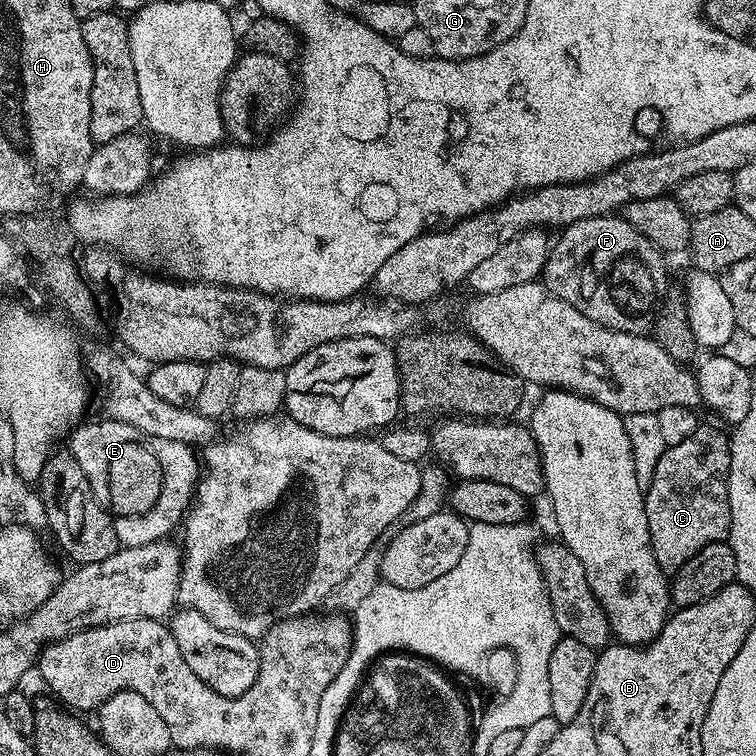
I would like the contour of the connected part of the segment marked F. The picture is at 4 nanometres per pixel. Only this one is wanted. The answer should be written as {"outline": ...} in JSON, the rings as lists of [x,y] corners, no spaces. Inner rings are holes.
{"outline":[[[620,214],[582,218],[582,222],[574,222],[557,236],[560,237],[557,240],[555,237],[542,273],[542,283],[548,291],[562,298],[562,302],[570,302],[574,310],[582,310],[586,318],[607,328],[636,334],[653,327],[657,309],[669,288],[668,268],[664,265],[665,253],[655,248],[650,238],[634,230],[634,226],[630,226],[630,222],[626,222]]]}

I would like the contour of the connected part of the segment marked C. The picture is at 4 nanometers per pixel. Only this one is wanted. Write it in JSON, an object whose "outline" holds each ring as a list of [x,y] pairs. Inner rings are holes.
{"outline":[[[701,423],[690,438],[665,447],[662,458],[654,470],[654,478],[644,494],[646,522],[650,526],[650,542],[654,558],[666,574],[676,572],[702,546],[719,540],[727,541],[730,530],[730,498],[728,497],[728,471],[730,470],[730,436],[720,428]]]}

